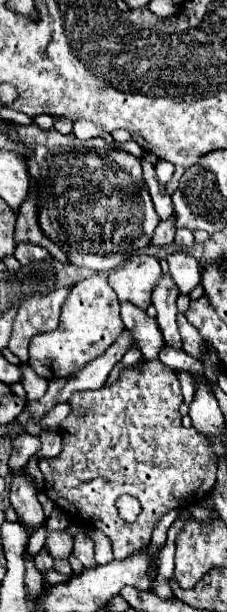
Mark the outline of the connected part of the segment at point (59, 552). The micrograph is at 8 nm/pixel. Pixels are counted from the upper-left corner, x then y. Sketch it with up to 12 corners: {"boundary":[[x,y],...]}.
{"boundary":[[51,531],[44,546],[54,559],[68,559],[73,539]]}

